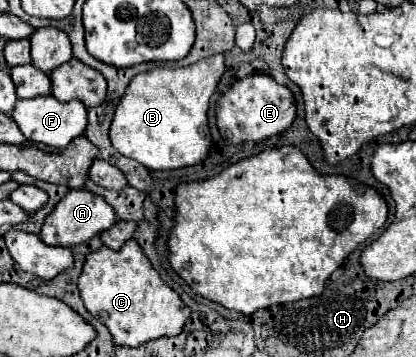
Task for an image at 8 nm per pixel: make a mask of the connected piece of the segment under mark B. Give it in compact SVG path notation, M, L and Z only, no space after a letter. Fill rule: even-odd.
M213 55L209 59L201 59L189 67L181 69L167 69L155 67L147 73L139 73L129 83L127 93L121 97L113 123L111 123L111 143L113 147L137 163L145 165L151 171L171 171L179 167L197 165L203 161L211 151L211 131L209 131L209 99L217 89L221 75L225 73L225 55Z

